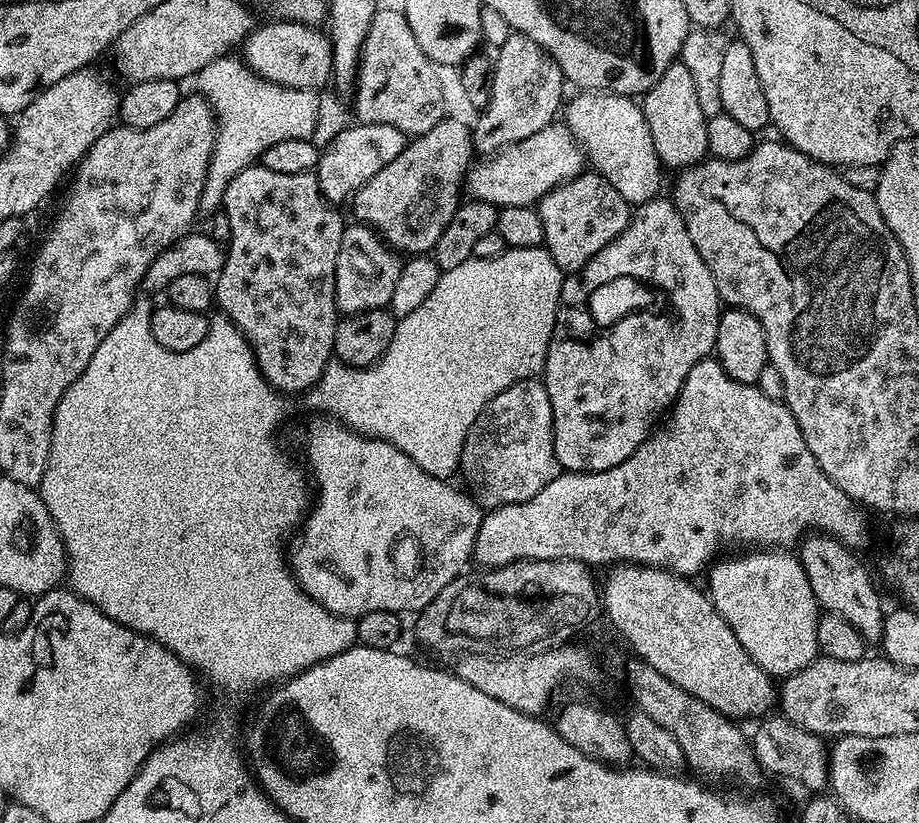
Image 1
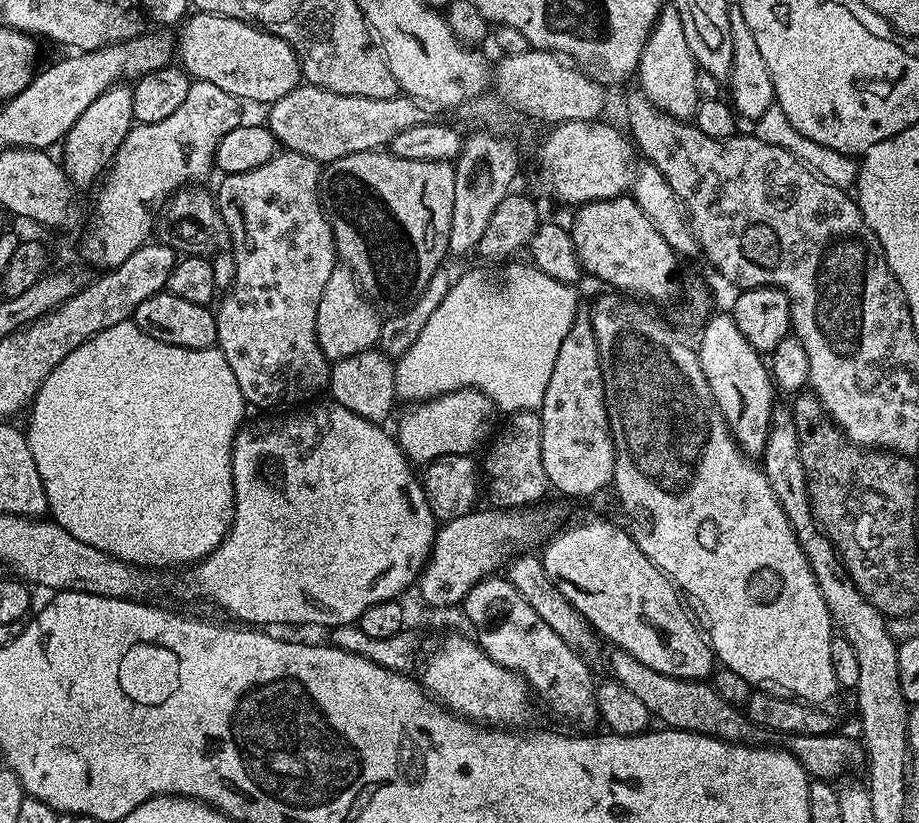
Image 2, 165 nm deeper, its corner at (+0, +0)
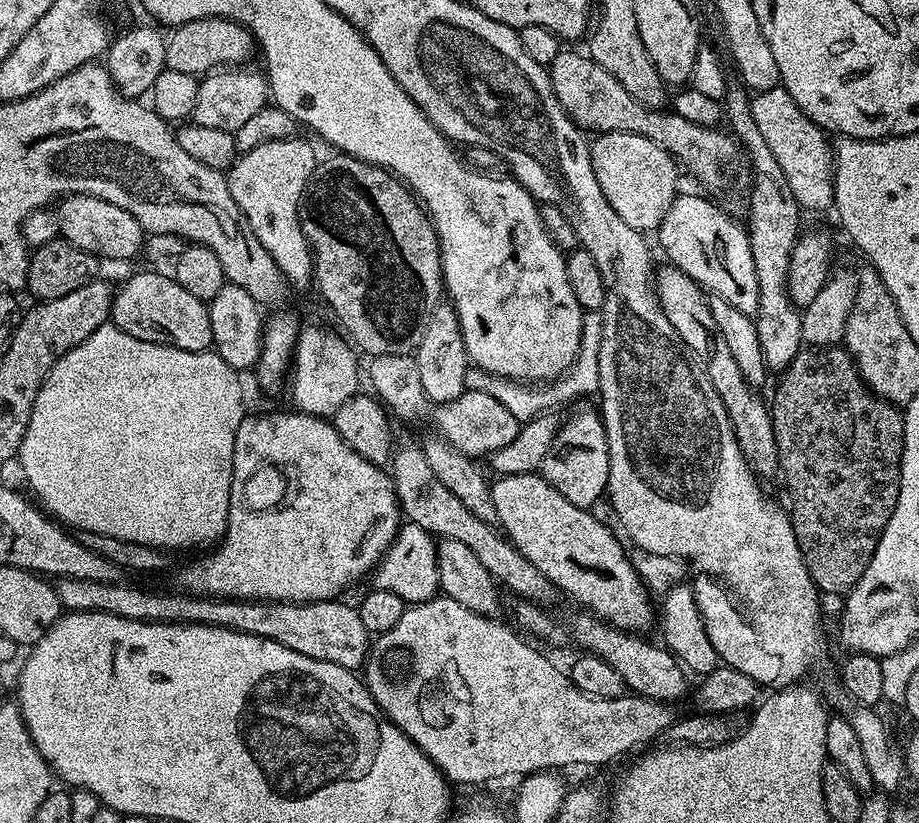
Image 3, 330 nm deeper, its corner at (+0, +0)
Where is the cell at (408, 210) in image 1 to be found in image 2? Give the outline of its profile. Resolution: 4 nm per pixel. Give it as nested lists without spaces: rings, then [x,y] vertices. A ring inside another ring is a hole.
[[[373,150],[370,152],[359,152],[358,154],[346,154],[346,158],[338,158],[337,160],[332,160],[328,164],[323,165],[322,171],[320,173],[320,206],[324,209],[325,216],[328,217],[328,224],[332,227],[332,237],[336,239],[336,254],[339,260],[339,263],[343,267],[349,268],[352,271],[352,276],[356,279],[357,285],[361,292],[368,297],[369,300],[373,302],[379,302],[381,305],[384,304],[400,304],[396,306],[407,306],[416,299],[417,296],[420,296],[426,286],[430,282],[432,275],[442,267],[445,263],[444,256],[449,255],[448,251],[448,239],[450,238],[450,218],[454,214],[454,178],[456,177],[456,169],[453,167],[449,161],[446,160],[430,160],[430,161],[411,161],[410,158],[402,158],[396,155],[393,155],[391,151],[388,150]]]

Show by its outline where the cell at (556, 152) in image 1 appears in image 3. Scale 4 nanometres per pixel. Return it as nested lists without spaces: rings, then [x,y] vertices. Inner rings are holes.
[[[601,132],[591,141],[592,165],[594,174],[598,178],[598,186],[602,186],[602,194],[614,210],[618,210],[618,218],[623,218],[629,226],[648,234],[650,230],[659,229],[666,210],[670,210],[673,200],[678,195],[676,189],[677,161],[668,155],[666,150],[659,148],[650,138],[642,138],[638,134],[629,132]]]

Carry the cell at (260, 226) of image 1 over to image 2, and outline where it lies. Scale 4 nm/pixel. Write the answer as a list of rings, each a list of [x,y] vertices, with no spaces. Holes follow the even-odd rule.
[[[287,150],[277,151],[276,156],[274,158],[270,158],[270,162],[266,162],[266,166],[258,166],[258,170],[246,170],[242,174],[230,174],[229,176],[224,176],[221,179],[220,189],[215,189],[214,195],[216,198],[216,205],[220,208],[220,213],[222,214],[222,218],[226,222],[226,226],[228,227],[228,239],[230,241],[230,251],[234,256],[234,260],[237,262],[237,274],[234,276],[232,287],[227,289],[223,293],[222,299],[219,301],[220,308],[217,307],[215,309],[216,314],[216,344],[219,347],[221,354],[226,358],[226,362],[230,362],[230,370],[234,370],[234,378],[238,378],[238,386],[242,390],[242,394],[244,395],[245,401],[249,405],[252,404],[256,408],[268,408],[264,410],[284,410],[289,406],[300,406],[305,402],[311,401],[313,398],[311,396],[316,396],[321,391],[322,393],[328,387],[328,373],[330,371],[330,361],[322,354],[322,350],[318,346],[318,338],[316,337],[316,323],[318,322],[318,298],[322,298],[322,289],[326,287],[326,281],[330,279],[330,274],[333,270],[338,267],[338,257],[336,254],[336,239],[332,237],[332,227],[328,224],[328,217],[324,214],[324,209],[320,206],[320,173],[322,171],[321,165],[317,163],[315,160],[311,160],[310,158],[306,158],[302,154],[298,154],[297,152],[289,152]]]

